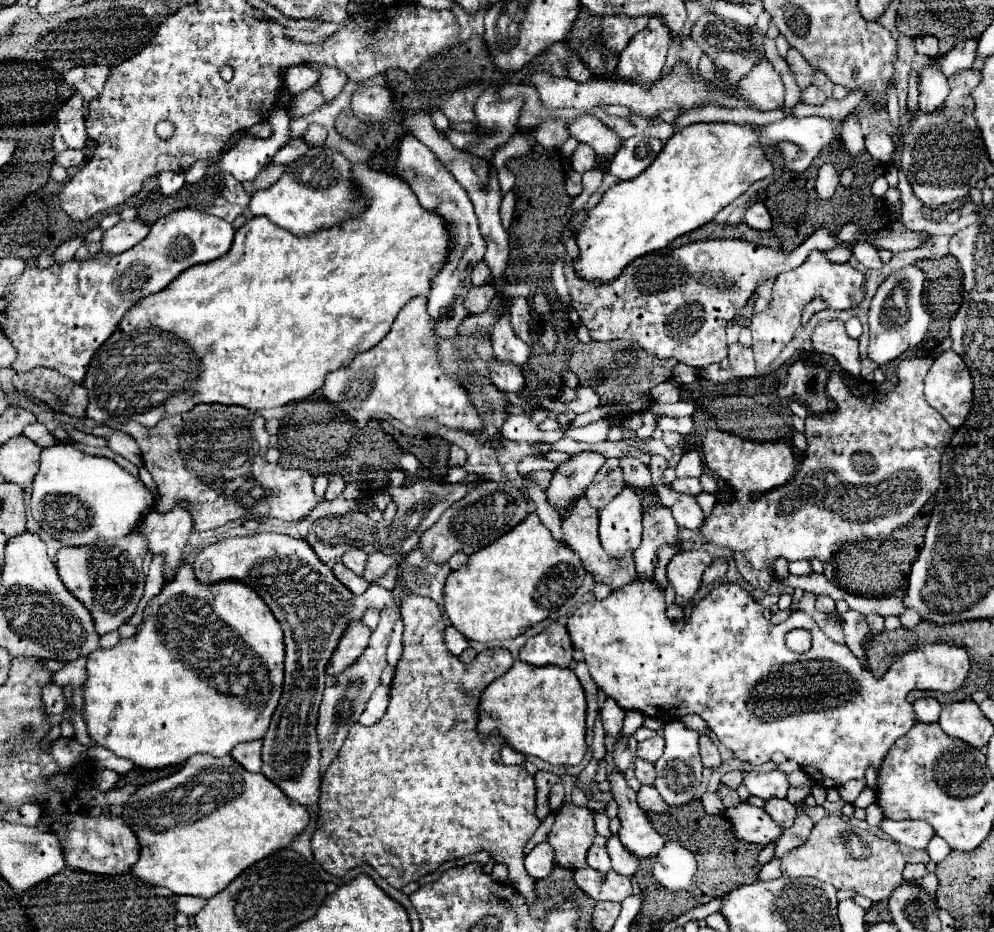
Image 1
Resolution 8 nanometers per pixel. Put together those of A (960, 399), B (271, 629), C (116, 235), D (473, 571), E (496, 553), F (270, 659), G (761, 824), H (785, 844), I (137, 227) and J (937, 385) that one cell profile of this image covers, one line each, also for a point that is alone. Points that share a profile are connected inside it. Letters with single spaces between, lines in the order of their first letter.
A J
B F
C I
D E
G
H

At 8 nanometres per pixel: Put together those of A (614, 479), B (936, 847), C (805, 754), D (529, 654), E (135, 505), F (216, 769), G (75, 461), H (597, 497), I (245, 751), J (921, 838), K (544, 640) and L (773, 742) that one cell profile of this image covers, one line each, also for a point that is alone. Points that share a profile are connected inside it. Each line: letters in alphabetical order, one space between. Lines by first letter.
A H
B
C L
D K
E G
F
I
J

